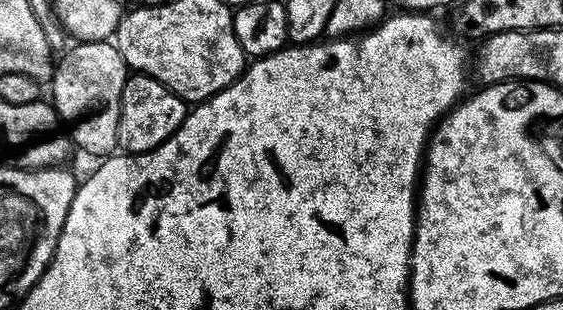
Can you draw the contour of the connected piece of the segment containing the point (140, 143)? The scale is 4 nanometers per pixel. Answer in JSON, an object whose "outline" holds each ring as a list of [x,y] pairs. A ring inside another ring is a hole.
{"outline":[[[131,72],[120,95],[118,149],[130,155],[152,152],[178,130],[187,112],[187,102],[177,97],[168,87],[164,87],[164,83],[152,79],[147,73]]]}

